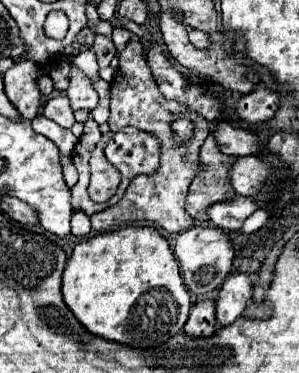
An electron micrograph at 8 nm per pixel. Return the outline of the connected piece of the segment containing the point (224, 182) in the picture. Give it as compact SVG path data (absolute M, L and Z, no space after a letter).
M210 131L210 139L204 141L200 149L202 169L190 185L190 195L186 197L186 211L201 221L207 221L206 210L218 201L230 201L236 197L234 187L230 187L230 163L236 157L228 157L220 153L214 133Z

